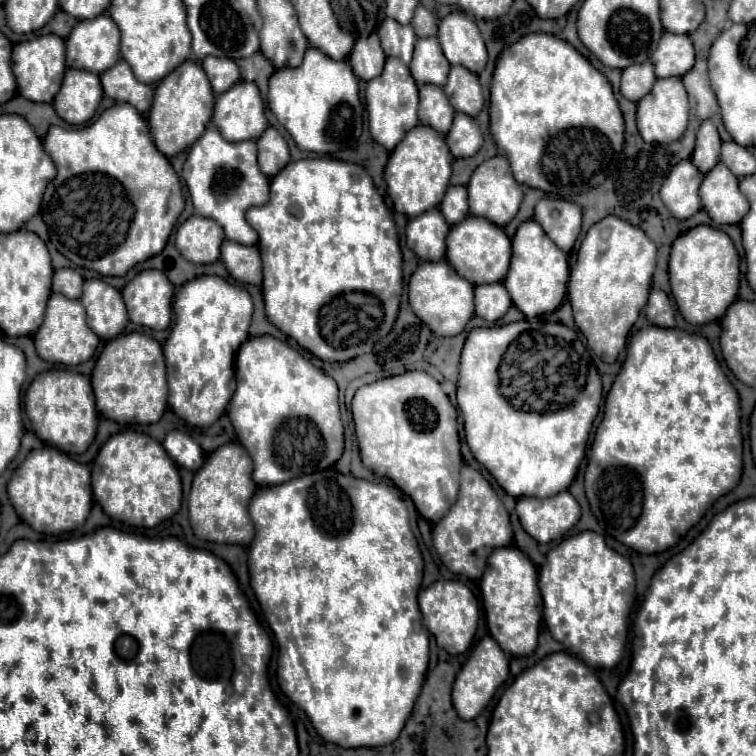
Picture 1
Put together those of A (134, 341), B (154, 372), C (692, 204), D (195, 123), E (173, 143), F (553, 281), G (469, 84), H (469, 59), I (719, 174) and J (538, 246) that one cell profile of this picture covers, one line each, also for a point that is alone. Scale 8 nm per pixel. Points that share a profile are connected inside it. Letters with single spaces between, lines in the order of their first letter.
A B
C
D E
F J
G
H
I

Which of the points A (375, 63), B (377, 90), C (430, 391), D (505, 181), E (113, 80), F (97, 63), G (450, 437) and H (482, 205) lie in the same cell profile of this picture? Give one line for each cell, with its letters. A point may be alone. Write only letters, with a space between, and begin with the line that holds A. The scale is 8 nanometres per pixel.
A
B
C G
D H
E
F

